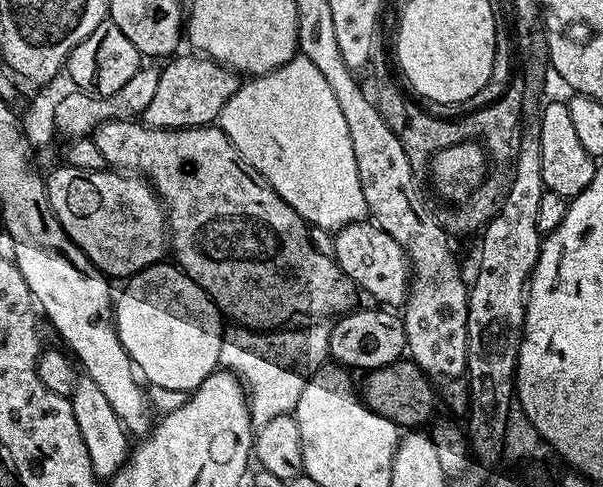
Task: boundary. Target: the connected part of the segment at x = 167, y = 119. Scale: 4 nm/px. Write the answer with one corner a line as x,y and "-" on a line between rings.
201,54
181,55
174,55
166,63
170,64
157,76
151,106
147,106
143,114
143,122
149,128
200,128
212,125
220,117
223,106
227,106
237,92
239,76
233,69

